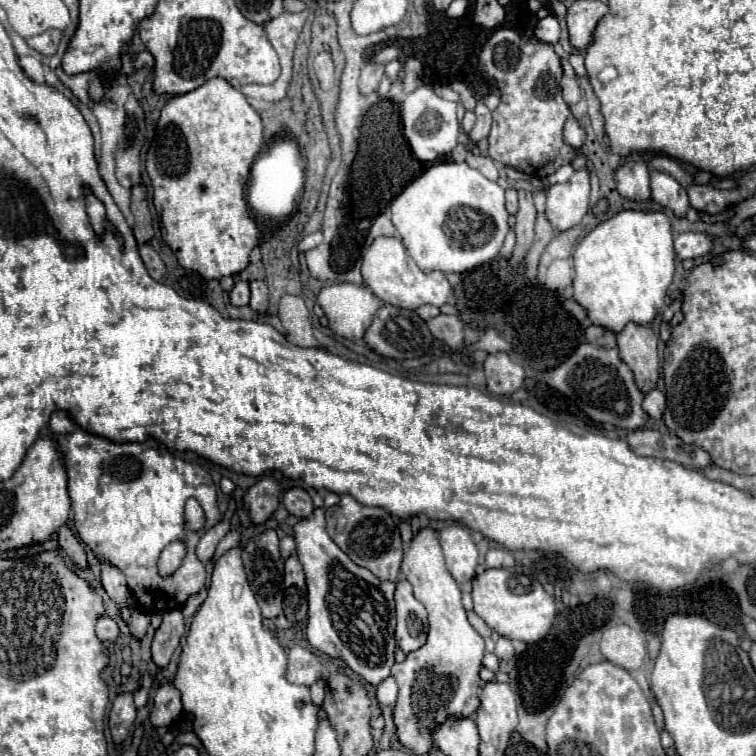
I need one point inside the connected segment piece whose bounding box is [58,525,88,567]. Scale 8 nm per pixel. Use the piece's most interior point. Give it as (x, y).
(66, 540)

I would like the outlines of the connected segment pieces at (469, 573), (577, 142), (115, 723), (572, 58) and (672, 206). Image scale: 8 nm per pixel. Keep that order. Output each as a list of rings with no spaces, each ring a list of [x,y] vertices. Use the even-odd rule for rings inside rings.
[[[450,525],[440,531],[440,545],[446,557],[446,567],[456,579],[456,583],[466,583],[474,579],[478,565],[478,551],[470,539],[470,533],[462,525]]]
[[[568,119],[566,125],[564,125],[564,131],[562,131],[562,139],[564,139],[564,143],[568,143],[570,147],[578,149],[578,147],[584,143],[584,131],[580,129],[580,125],[578,125],[574,119]]]
[[[124,693],[118,695],[112,703],[110,715],[108,715],[108,727],[112,733],[112,741],[116,745],[124,743],[134,727],[134,719],[136,719],[136,707],[132,701],[132,693]]]
[[[580,51],[570,53],[570,55],[568,55],[568,61],[570,61],[570,65],[574,67],[574,71],[576,71],[576,75],[578,75],[578,77],[586,77],[586,69],[584,69],[584,55],[582,55]]]
[[[652,171],[650,177],[652,177],[652,199],[662,207],[670,209],[676,217],[684,217],[690,207],[684,187],[668,173]]]

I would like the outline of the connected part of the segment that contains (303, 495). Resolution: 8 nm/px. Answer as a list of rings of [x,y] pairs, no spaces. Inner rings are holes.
[[[290,487],[290,489],[286,489],[286,493],[282,497],[282,503],[298,519],[310,517],[312,511],[314,511],[312,497],[310,497],[310,493],[304,487]]]

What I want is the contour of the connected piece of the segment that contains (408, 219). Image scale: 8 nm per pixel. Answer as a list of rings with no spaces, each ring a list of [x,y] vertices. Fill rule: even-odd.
[[[434,163],[390,205],[396,237],[422,271],[464,273],[494,259],[508,233],[504,189],[466,163]]]

